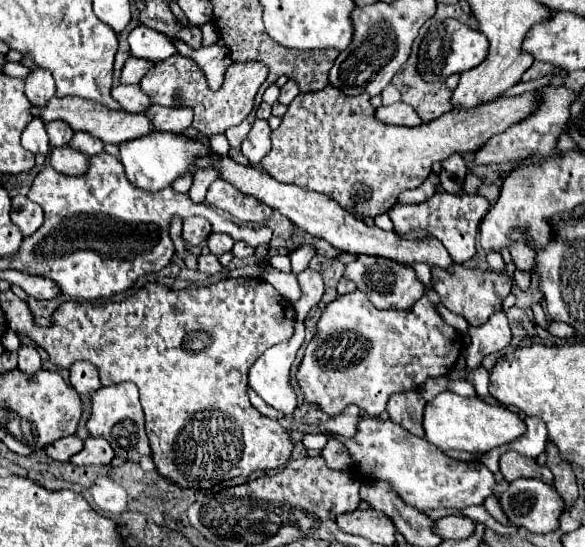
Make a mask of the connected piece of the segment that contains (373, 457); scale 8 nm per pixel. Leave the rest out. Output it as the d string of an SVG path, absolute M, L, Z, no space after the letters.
M359 418L355 436L345 438L339 434L327 434L327 438L345 444L353 460L353 470L359 478L387 482L405 504L417 508L419 512L479 506L493 494L495 488L495 476L483 462L453 460L429 440L413 436L391 418Z

